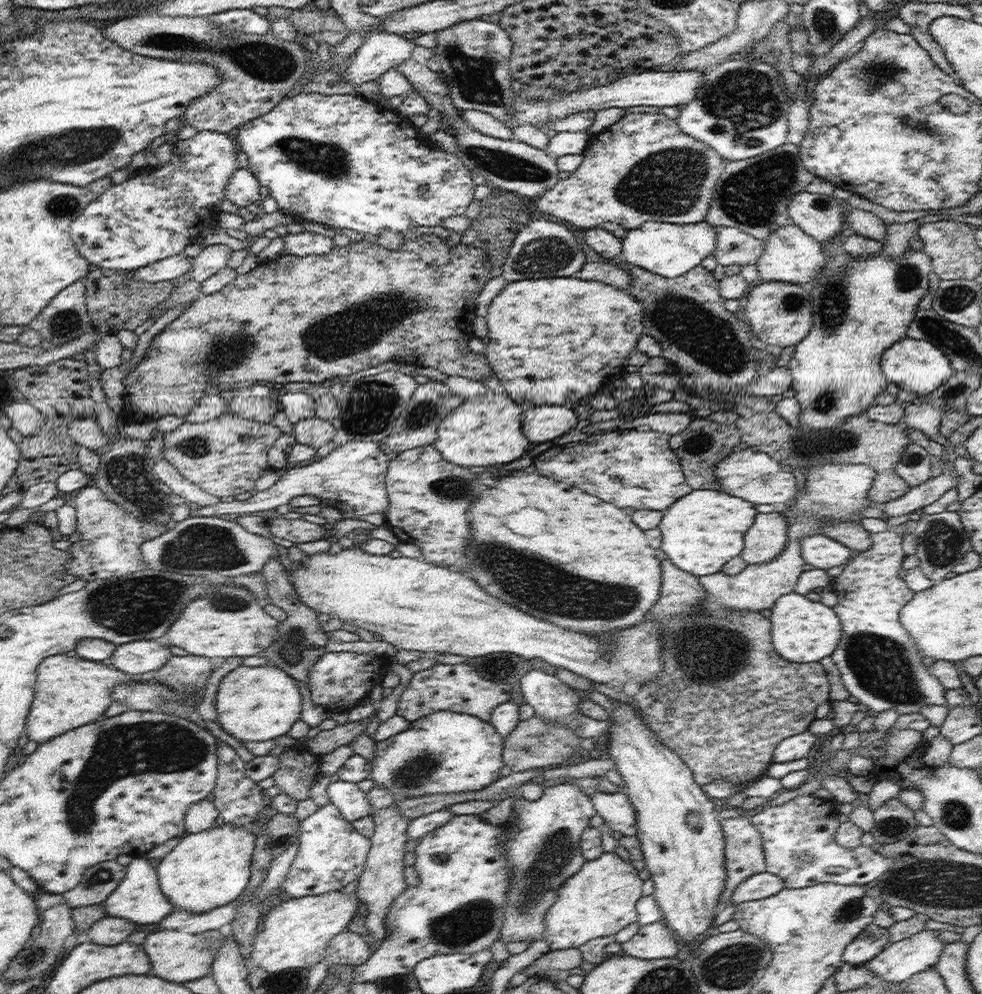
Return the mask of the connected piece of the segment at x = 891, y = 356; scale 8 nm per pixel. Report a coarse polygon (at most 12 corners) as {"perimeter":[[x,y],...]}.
{"perimeter":[[908,336],[885,350],[887,383],[928,396],[954,371],[935,344]]}

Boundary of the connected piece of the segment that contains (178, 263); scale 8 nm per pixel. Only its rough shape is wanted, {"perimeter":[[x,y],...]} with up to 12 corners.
{"perimeter":[[175,254],[137,268],[133,278],[174,281],[192,268],[193,258]]}

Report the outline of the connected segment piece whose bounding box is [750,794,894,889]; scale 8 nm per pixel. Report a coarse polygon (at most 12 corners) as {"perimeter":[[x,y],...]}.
{"perimeter":[[801,794],[751,817],[788,889],[867,885],[884,844],[835,841],[834,799]]}

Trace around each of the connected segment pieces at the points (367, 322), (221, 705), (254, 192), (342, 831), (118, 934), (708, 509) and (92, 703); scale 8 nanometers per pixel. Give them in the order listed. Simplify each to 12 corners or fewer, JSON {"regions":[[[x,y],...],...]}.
{"regions":[[[429,234],[284,254],[126,372],[130,422],[210,386],[392,360],[484,383],[487,252]],[[240,665],[219,683],[221,728],[242,744],[301,720],[296,679]],[[238,167],[225,198],[236,206],[262,201],[258,179]],[[335,804],[301,820],[284,896],[340,891],[371,840]],[[119,916],[97,920],[88,937],[98,945],[121,944],[136,924]],[[694,490],[660,522],[662,550],[697,577],[742,552],[758,511]],[[66,653],[41,660],[24,734],[38,745],[102,717],[139,678]]]}

